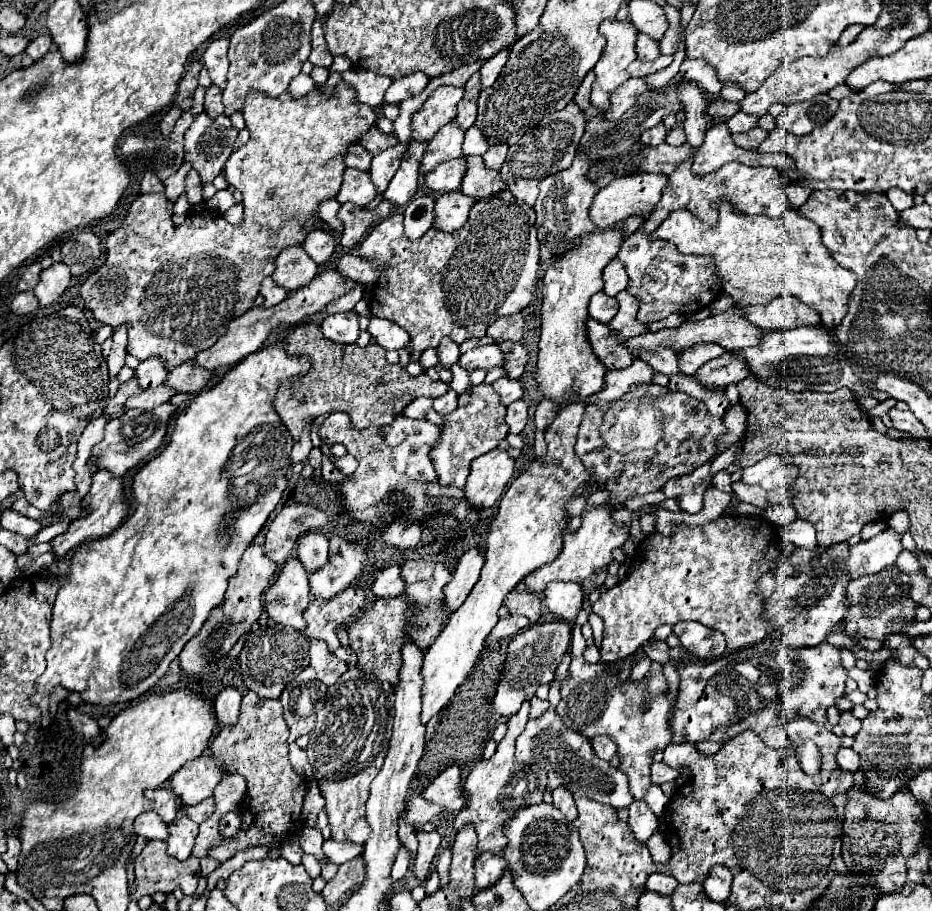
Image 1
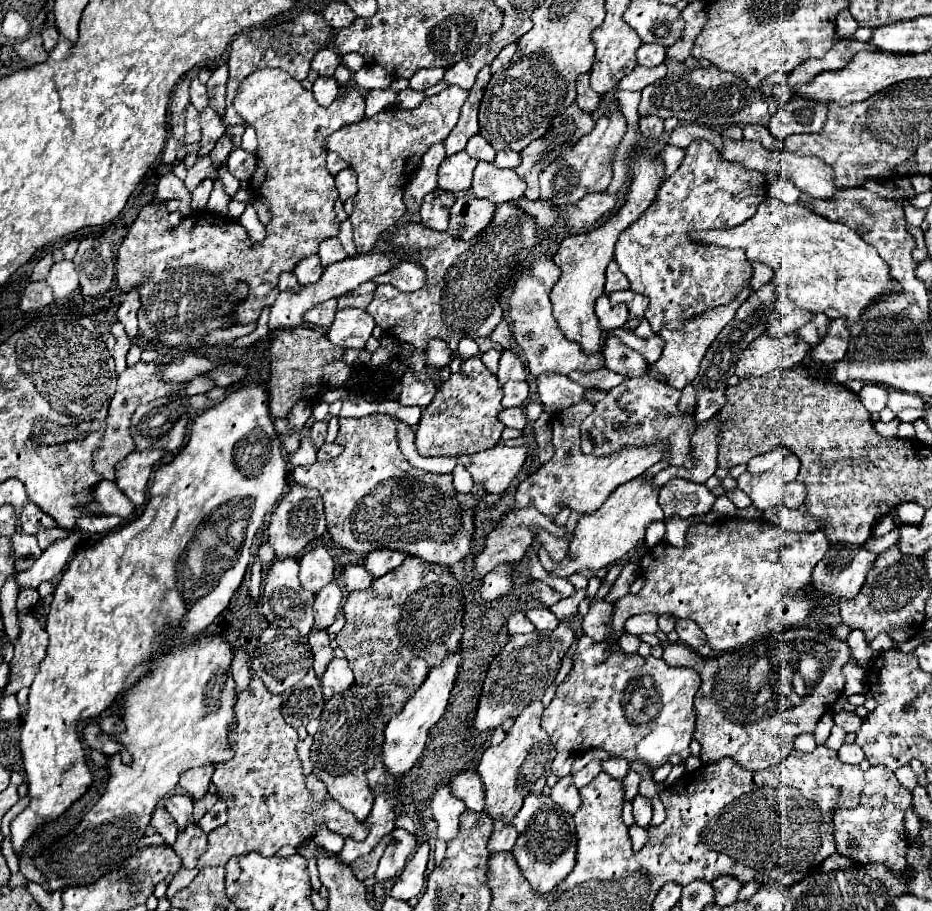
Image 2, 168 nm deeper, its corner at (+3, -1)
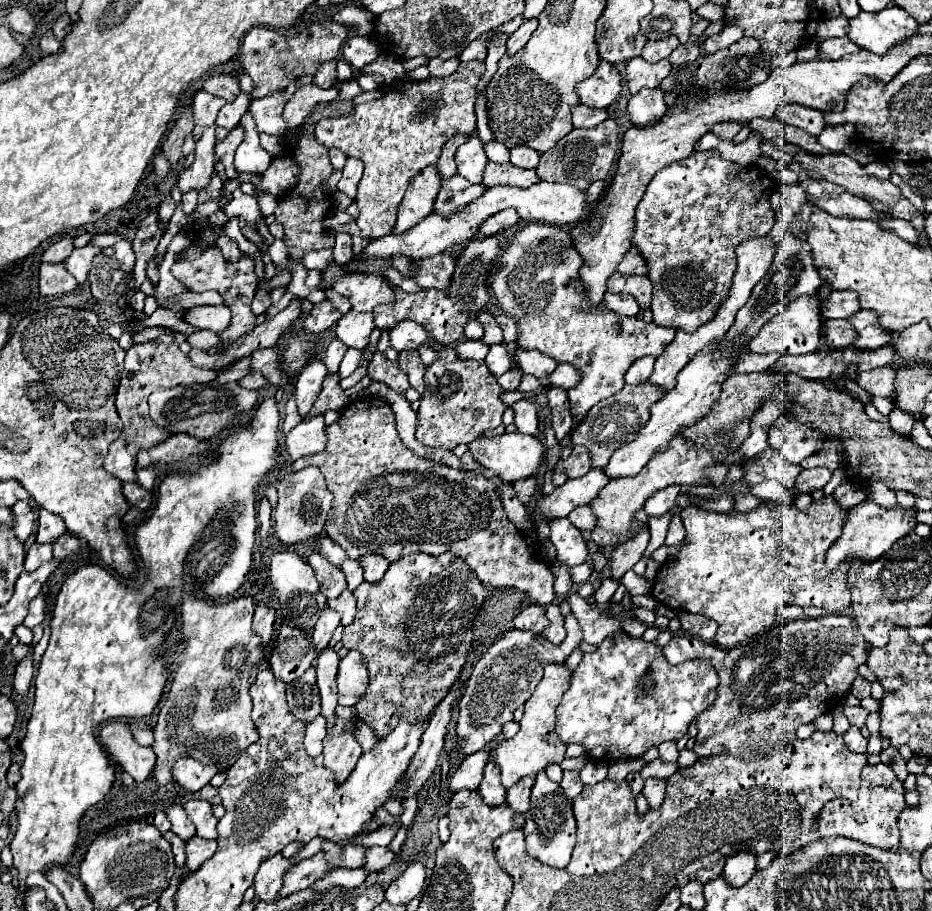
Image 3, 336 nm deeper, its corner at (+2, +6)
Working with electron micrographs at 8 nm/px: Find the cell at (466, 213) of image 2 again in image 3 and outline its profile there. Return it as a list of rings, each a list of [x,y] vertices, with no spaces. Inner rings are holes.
[[[506,208],[500,210],[496,214],[492,214],[490,218],[486,218],[480,226],[478,226],[478,236],[492,236],[496,232],[502,232],[510,226],[514,226],[520,220],[520,216],[516,216],[514,208]]]

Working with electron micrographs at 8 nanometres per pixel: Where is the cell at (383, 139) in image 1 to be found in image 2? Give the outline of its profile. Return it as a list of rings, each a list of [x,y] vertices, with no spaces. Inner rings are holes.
[[[449,85],[439,95],[423,99],[423,103],[413,111],[389,107],[355,125],[347,125],[325,139],[325,149],[335,151],[345,159],[359,177],[359,191],[355,195],[353,215],[349,217],[359,255],[373,251],[373,247],[401,221],[405,215],[403,193],[413,171],[419,167],[421,157],[431,149],[431,145],[443,141],[453,131],[467,95],[469,93],[461,87]]]

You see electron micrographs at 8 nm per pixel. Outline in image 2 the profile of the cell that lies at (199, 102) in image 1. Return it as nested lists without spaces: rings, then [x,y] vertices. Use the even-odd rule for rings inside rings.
[[[199,79],[191,81],[191,103],[195,105],[197,111],[203,111],[207,107],[207,89]]]

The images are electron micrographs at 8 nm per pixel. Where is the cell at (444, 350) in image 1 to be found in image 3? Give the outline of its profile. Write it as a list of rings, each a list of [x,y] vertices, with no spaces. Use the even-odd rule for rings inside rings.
[[[406,320],[404,324],[398,324],[396,328],[390,330],[390,344],[398,352],[400,350],[416,350],[420,346],[432,344],[432,338],[424,326]]]

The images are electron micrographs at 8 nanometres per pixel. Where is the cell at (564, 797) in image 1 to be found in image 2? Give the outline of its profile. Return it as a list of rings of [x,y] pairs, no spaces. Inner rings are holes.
[[[571,775],[561,777],[555,787],[551,787],[551,797],[555,799],[557,805],[561,805],[567,813],[575,813],[581,805],[581,797],[579,797],[579,789],[573,785]]]

